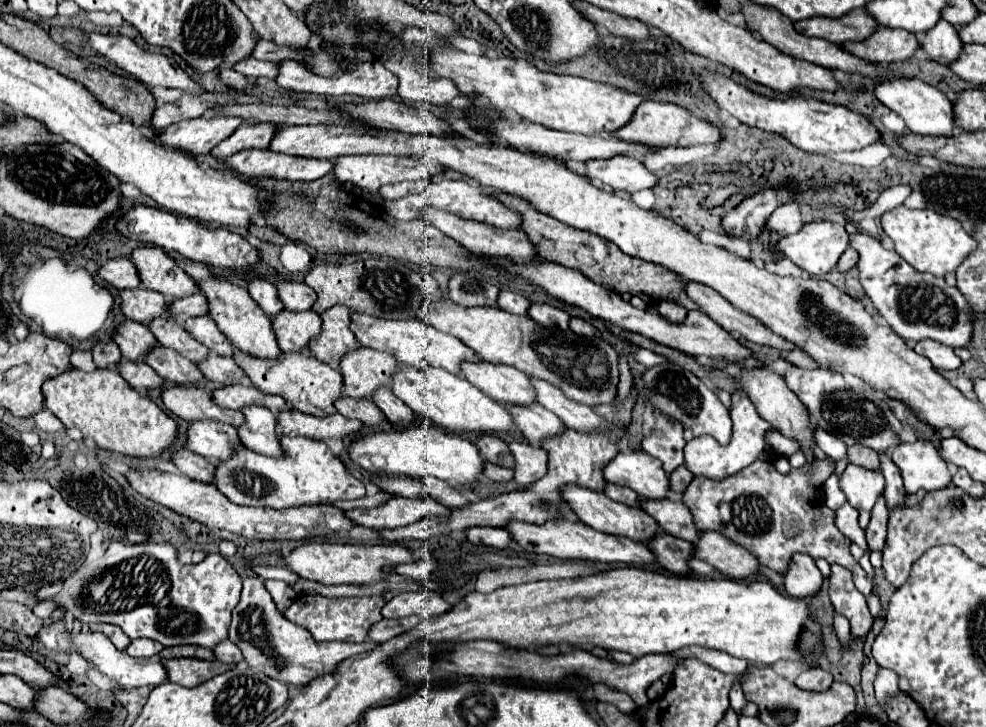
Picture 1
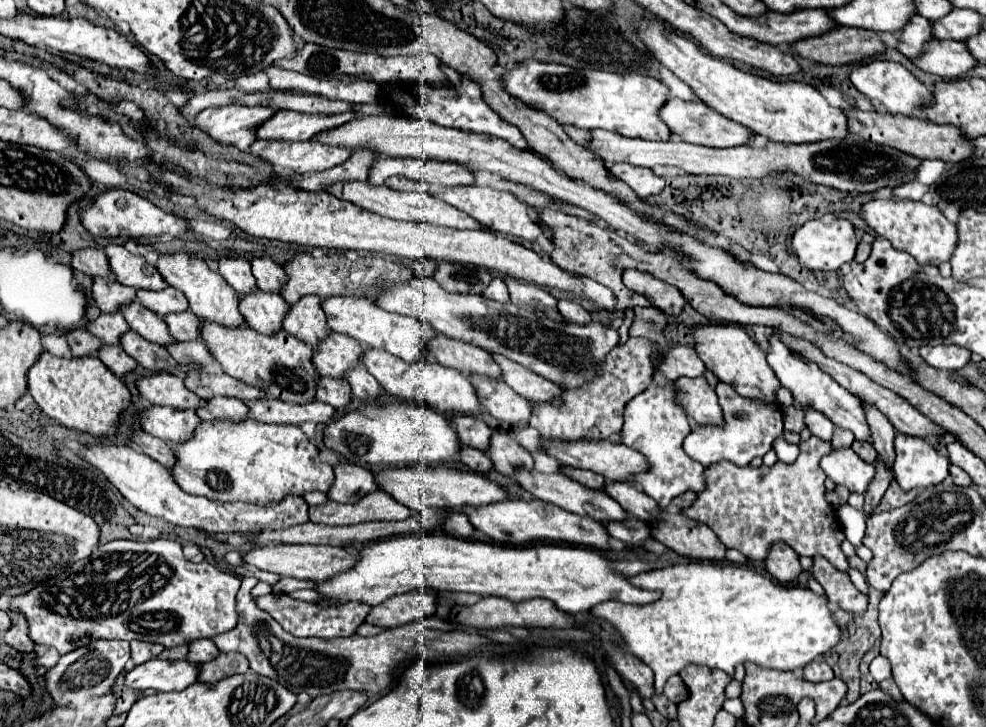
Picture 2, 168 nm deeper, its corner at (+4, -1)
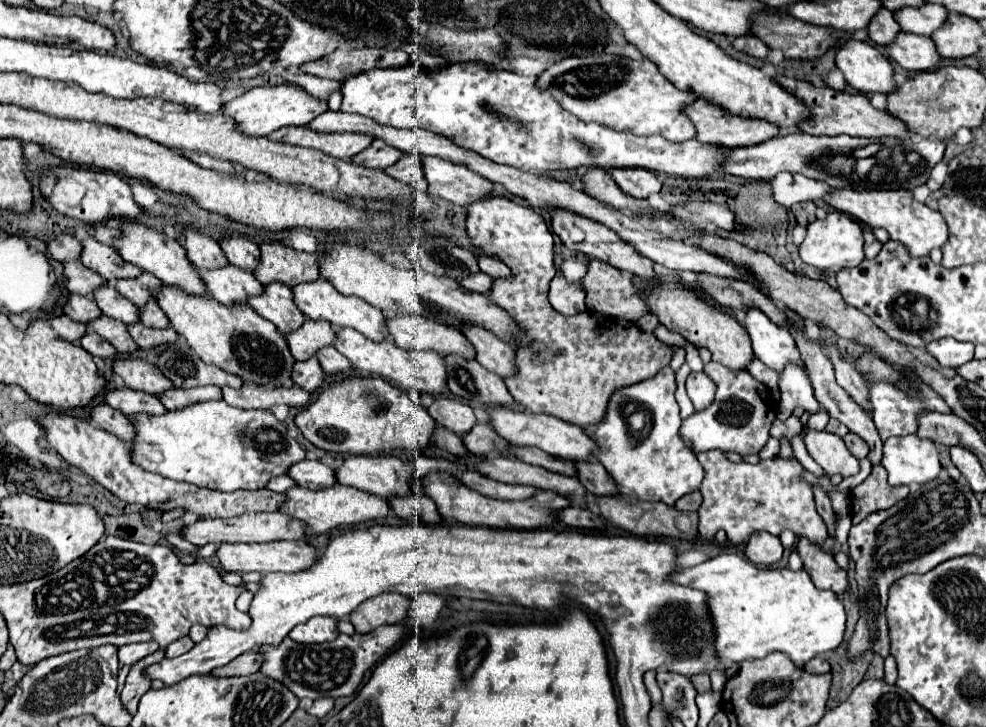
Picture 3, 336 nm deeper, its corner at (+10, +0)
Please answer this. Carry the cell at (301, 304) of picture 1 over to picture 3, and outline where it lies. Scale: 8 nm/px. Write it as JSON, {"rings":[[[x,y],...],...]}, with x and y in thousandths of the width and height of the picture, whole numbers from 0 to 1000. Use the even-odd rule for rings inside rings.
{"rings":[[[244,325],[242,327],[226,327],[222,336],[224,336],[228,352],[232,355],[232,360],[242,369],[248,369],[251,374],[259,374],[257,369],[261,369],[265,360],[263,338]]]}

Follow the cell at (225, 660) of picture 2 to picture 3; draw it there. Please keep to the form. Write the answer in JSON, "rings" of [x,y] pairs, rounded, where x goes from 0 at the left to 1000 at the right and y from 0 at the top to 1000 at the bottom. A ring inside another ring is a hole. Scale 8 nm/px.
{"rings":[[[246,897],[244,902],[240,902],[236,911],[216,922],[216,930],[248,930],[248,927],[257,927],[261,924],[265,916],[265,900],[261,897]]]}

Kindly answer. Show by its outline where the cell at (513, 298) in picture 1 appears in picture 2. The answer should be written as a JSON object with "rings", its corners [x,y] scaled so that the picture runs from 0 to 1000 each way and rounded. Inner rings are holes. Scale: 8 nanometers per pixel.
{"rings":[[[502,381],[498,387],[498,392],[490,400],[490,409],[494,411],[500,411],[500,414],[506,414],[506,417],[514,417],[516,414],[516,403],[514,403],[514,392],[508,381]]]}

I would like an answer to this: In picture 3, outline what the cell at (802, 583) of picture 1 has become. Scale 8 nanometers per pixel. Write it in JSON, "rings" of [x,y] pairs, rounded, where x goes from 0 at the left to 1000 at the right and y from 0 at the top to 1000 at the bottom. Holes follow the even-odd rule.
{"rings":[[[768,732],[760,740],[760,748],[756,751],[756,765],[770,779],[780,779],[792,770],[794,765],[794,748],[788,737],[780,732]]]}

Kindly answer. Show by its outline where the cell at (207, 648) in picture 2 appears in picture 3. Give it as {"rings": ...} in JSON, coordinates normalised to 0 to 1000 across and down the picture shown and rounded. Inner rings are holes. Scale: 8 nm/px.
{"rings":[[[188,875],[188,878],[180,880],[180,883],[175,883],[175,886],[171,889],[171,894],[167,894],[167,897],[169,897],[169,905],[180,905],[180,902],[192,897],[196,889],[198,889],[198,883],[196,883],[192,875]]]}

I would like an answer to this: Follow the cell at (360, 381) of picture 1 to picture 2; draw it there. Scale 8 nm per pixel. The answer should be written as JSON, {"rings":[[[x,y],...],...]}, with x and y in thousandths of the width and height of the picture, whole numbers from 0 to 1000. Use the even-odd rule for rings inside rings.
{"rings":[[[336,455],[317,480],[315,497],[324,516],[348,521],[348,513],[352,508],[366,499],[366,488],[368,488],[368,475],[364,469]]]}

